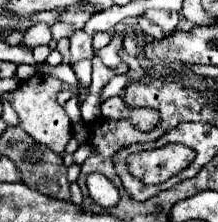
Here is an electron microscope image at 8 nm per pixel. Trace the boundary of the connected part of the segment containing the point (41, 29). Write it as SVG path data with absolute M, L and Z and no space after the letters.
M39 22L33 28L29 28L29 32L25 32L25 36L21 40L21 46L35 48L35 46L49 44L49 42L51 42L51 28L49 28L49 24Z

